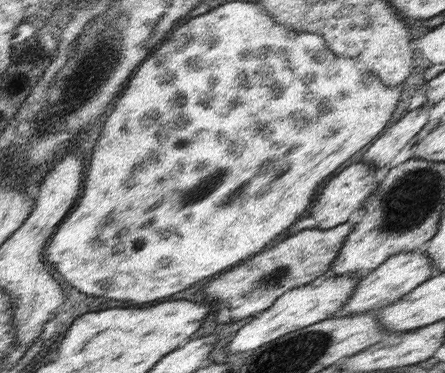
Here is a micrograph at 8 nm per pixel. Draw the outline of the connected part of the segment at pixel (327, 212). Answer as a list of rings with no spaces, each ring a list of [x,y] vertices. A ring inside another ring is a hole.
[[[361,160],[346,167],[336,177],[328,181],[321,192],[318,193],[316,204],[308,209],[310,216],[318,223],[316,227],[328,230],[329,228],[337,227],[339,224],[344,224],[348,220],[348,216],[354,210],[360,209],[373,191],[379,187],[390,169],[388,165],[382,168]]]

